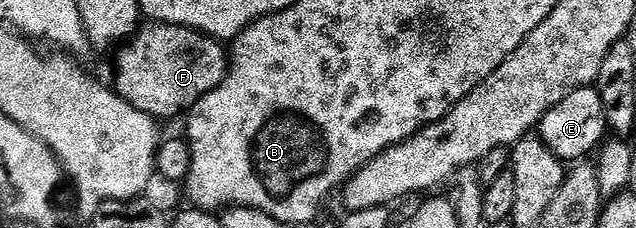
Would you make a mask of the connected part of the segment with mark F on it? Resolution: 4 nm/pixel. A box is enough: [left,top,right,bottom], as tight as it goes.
[114,20,230,119]

